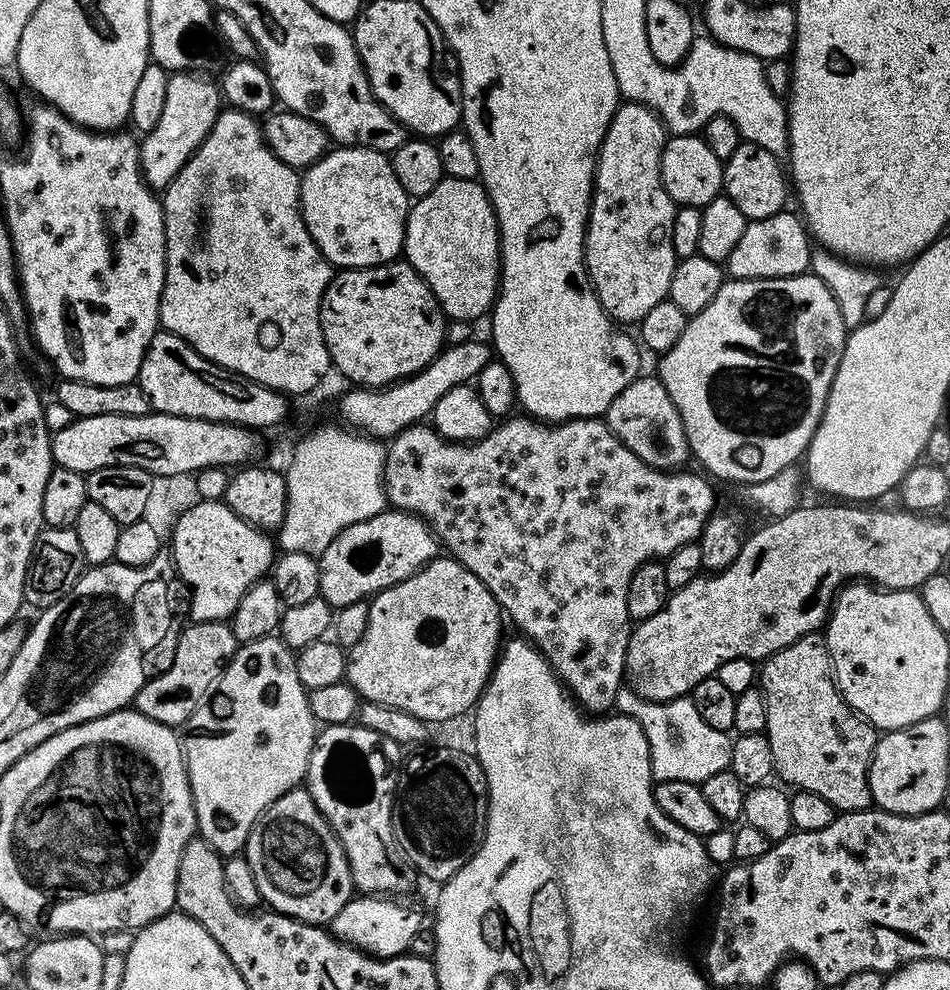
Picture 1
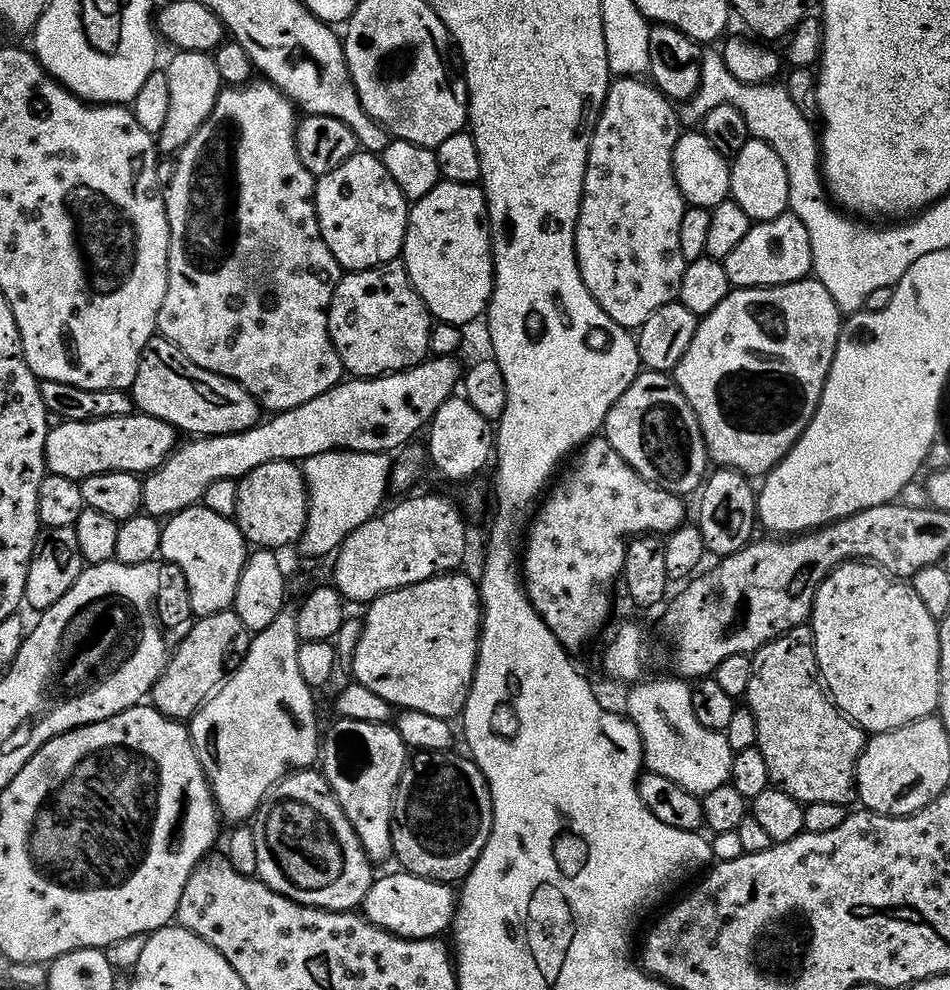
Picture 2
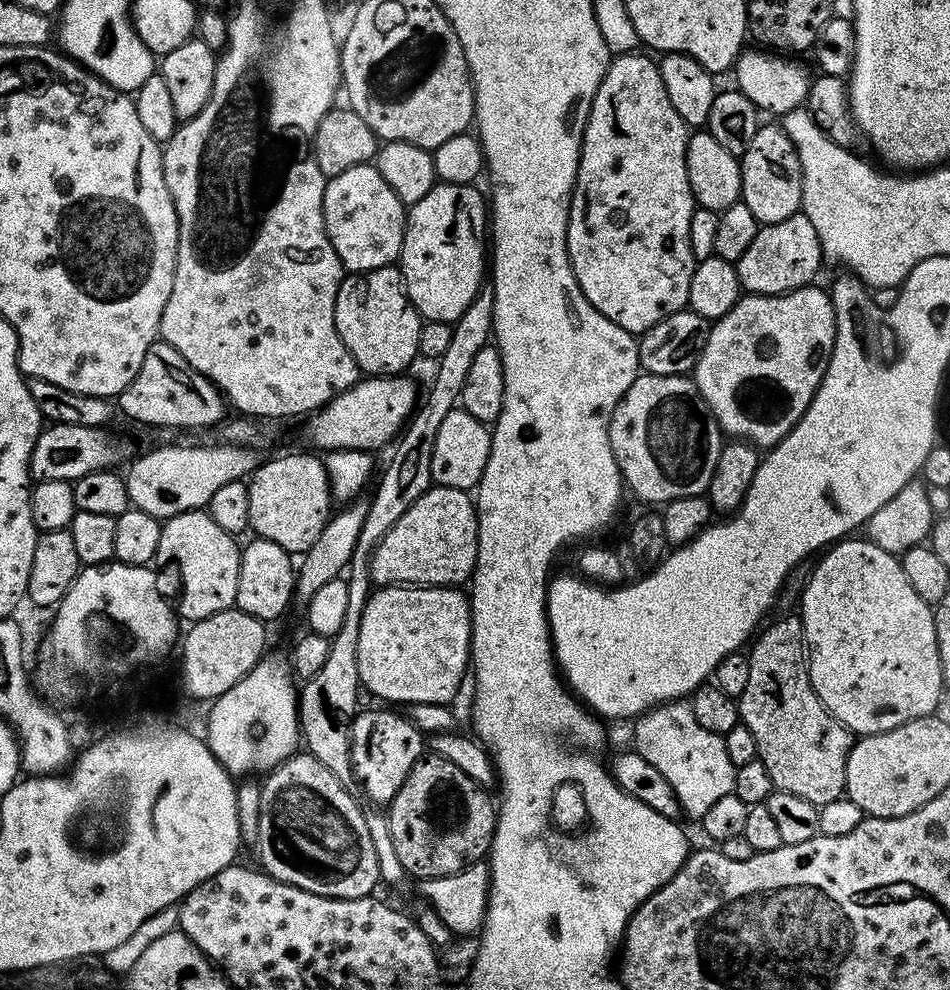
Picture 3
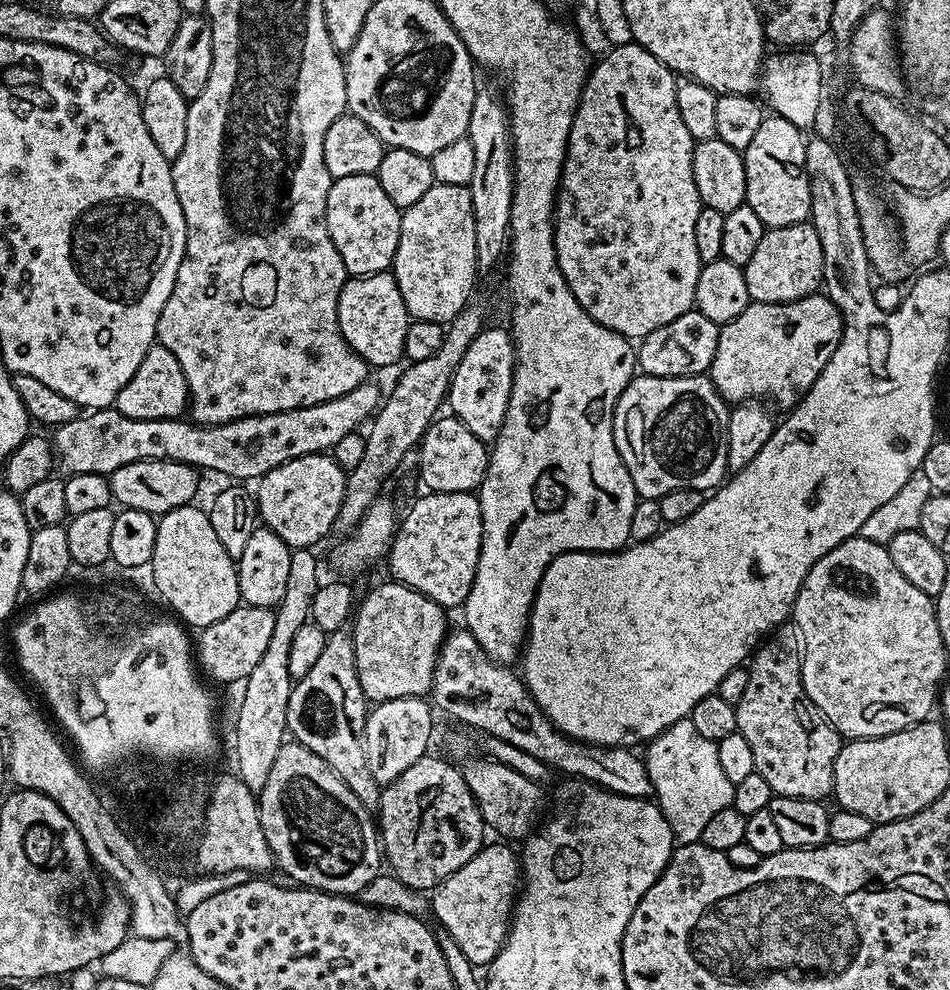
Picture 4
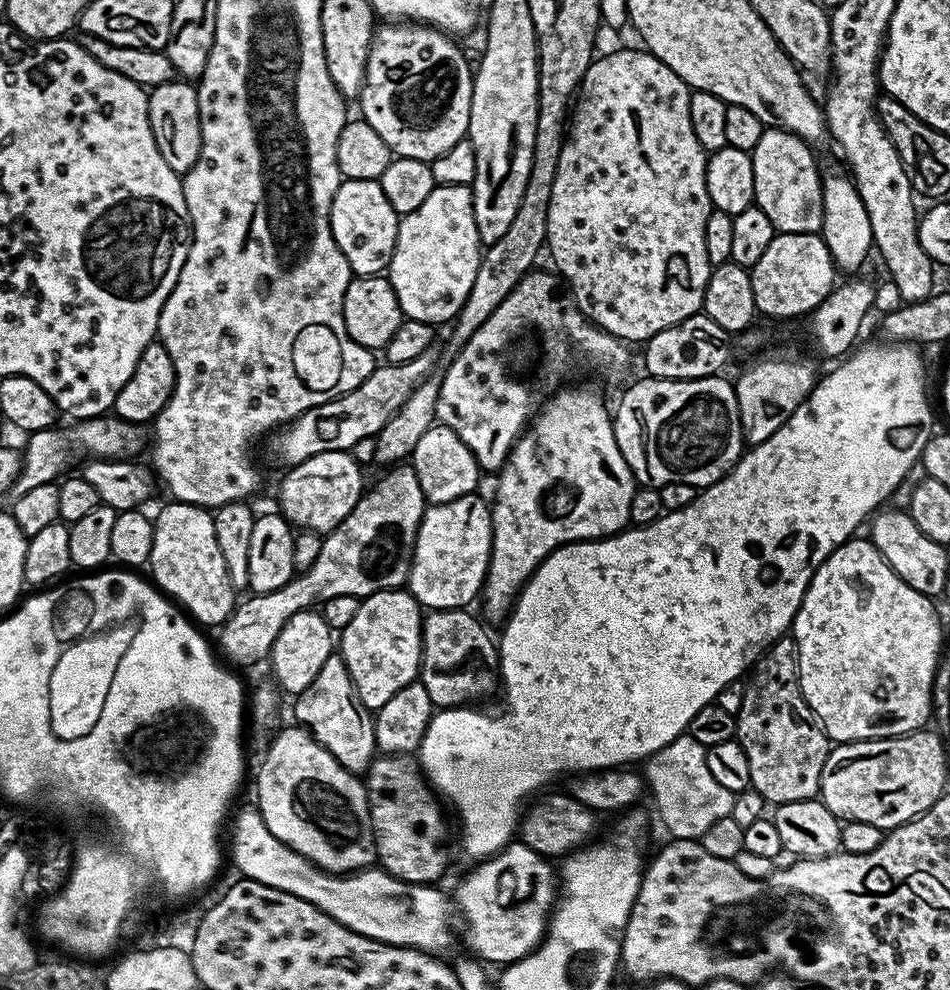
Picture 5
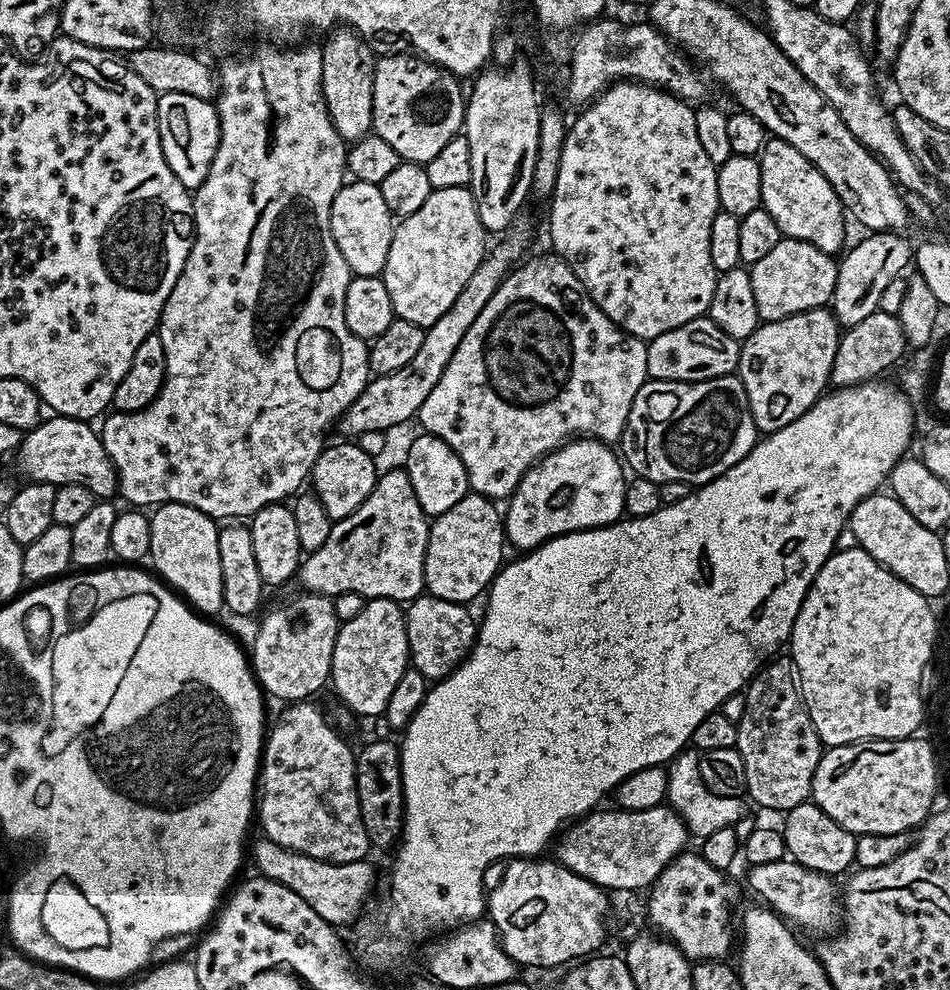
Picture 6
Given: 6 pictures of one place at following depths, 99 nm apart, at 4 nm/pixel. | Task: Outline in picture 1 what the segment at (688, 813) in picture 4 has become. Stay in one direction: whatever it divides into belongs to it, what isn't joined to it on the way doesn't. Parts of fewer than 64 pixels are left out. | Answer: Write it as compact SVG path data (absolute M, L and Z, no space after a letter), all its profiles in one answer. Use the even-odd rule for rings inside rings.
M624 686L616 695L614 708L619 715L634 718L634 722L642 726L650 746L652 775L657 781L673 780L701 785L706 778L710 778L710 774L729 771L733 737L702 722L691 698L654 702Z

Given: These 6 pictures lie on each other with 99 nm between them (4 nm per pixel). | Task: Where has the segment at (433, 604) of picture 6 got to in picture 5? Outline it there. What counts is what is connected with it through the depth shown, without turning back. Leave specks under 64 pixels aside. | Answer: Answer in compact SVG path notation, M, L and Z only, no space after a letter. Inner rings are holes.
M438 608L424 616L422 626L422 650L420 651L420 675L418 682L426 686L430 702L437 709L472 706L484 702L492 691L498 688L497 665L500 662L497 641L484 627L485 621L479 615L471 616L471 611L462 608Z

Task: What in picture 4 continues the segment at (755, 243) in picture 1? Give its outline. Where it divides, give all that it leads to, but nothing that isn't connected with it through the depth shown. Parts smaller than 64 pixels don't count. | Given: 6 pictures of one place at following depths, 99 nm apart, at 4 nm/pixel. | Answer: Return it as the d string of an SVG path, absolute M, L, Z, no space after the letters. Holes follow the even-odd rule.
M811 223L795 224L794 226L782 226L781 228L769 228L764 233L762 243L754 250L750 262L743 266L746 278L746 290L750 290L750 298L757 304L781 304L782 302L794 302L798 298L806 298L813 295L823 285L822 274L822 242L818 242L818 234L813 230Z

